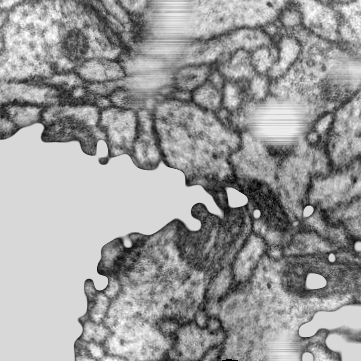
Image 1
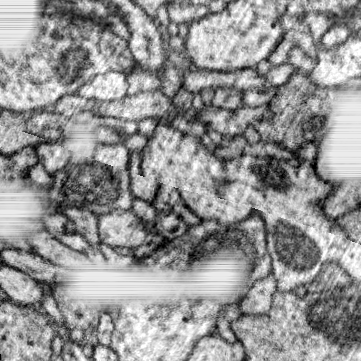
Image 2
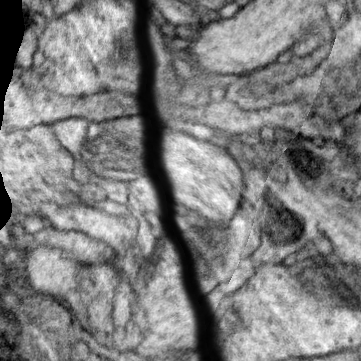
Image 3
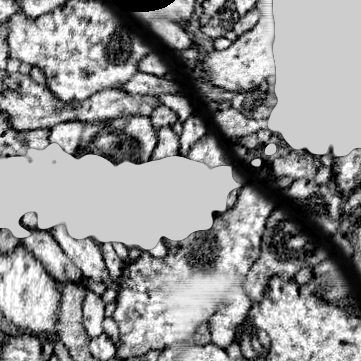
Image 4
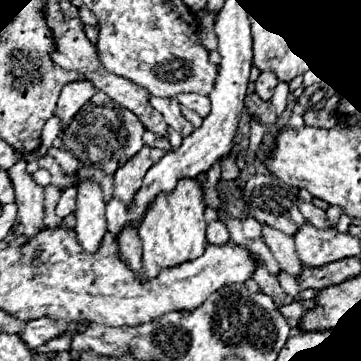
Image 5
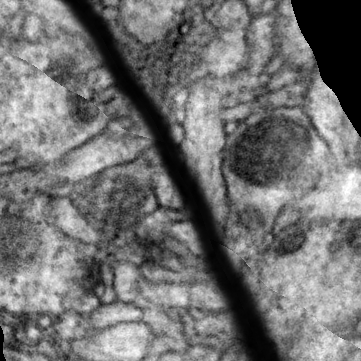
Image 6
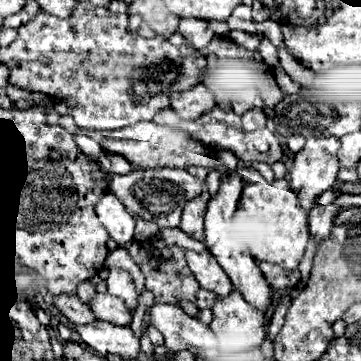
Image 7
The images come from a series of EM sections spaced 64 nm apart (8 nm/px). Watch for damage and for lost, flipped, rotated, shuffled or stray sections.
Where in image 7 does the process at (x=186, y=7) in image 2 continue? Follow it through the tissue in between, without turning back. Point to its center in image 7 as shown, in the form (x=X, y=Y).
(x=197, y=32)

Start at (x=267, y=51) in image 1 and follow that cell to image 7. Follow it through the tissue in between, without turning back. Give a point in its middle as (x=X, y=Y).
(x=354, y=146)

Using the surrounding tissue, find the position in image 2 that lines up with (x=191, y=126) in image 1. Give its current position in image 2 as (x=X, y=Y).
(x=172, y=158)

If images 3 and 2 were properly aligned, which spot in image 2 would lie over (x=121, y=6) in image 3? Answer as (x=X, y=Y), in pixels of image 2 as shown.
(x=75, y=25)

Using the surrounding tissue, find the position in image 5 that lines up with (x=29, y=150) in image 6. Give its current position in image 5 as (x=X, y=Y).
(x=113, y=43)

